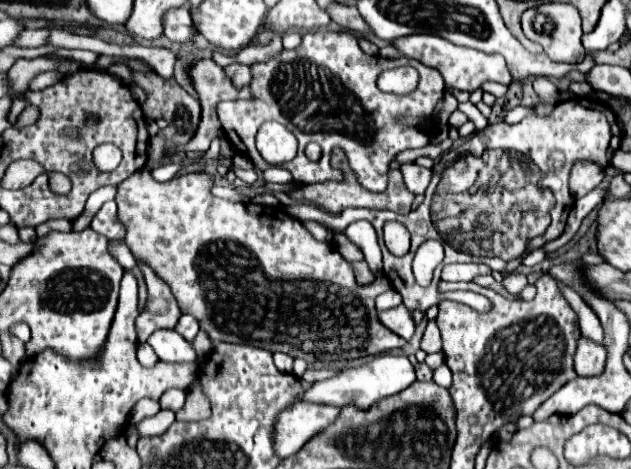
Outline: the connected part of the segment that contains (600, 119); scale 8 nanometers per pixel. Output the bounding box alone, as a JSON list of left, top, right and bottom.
[456,98,614,250]

